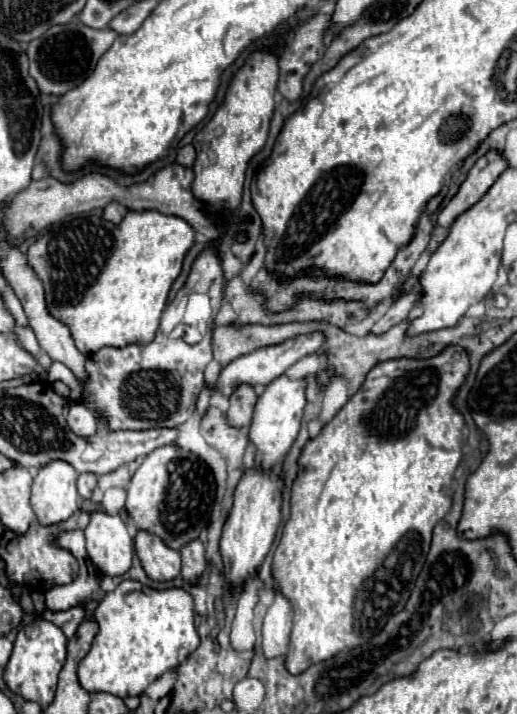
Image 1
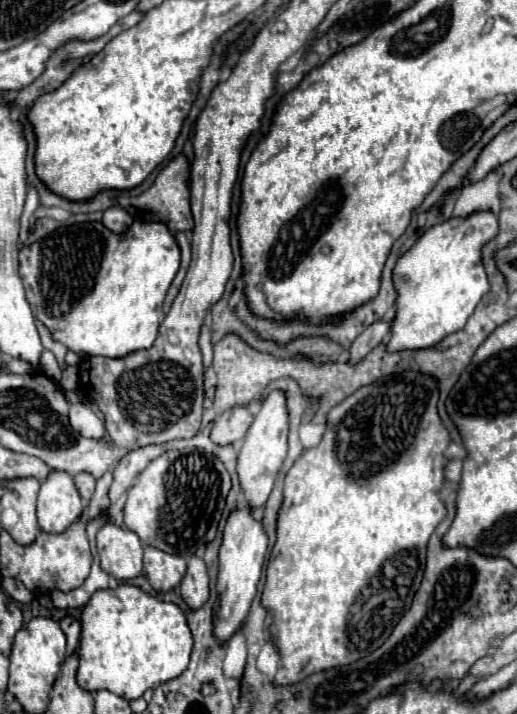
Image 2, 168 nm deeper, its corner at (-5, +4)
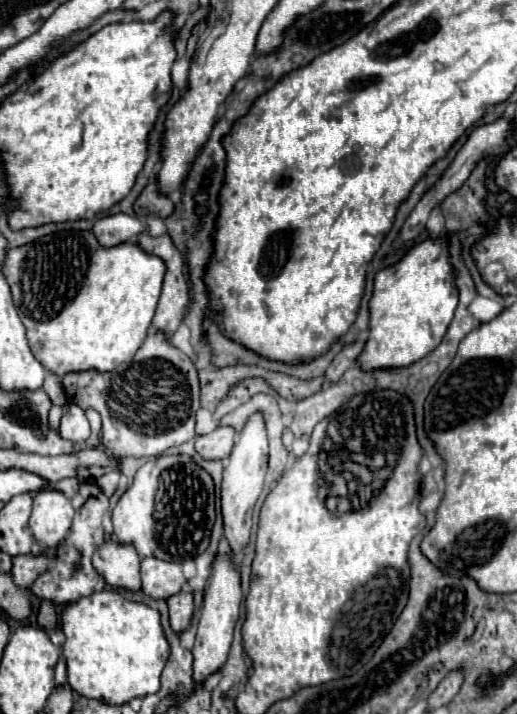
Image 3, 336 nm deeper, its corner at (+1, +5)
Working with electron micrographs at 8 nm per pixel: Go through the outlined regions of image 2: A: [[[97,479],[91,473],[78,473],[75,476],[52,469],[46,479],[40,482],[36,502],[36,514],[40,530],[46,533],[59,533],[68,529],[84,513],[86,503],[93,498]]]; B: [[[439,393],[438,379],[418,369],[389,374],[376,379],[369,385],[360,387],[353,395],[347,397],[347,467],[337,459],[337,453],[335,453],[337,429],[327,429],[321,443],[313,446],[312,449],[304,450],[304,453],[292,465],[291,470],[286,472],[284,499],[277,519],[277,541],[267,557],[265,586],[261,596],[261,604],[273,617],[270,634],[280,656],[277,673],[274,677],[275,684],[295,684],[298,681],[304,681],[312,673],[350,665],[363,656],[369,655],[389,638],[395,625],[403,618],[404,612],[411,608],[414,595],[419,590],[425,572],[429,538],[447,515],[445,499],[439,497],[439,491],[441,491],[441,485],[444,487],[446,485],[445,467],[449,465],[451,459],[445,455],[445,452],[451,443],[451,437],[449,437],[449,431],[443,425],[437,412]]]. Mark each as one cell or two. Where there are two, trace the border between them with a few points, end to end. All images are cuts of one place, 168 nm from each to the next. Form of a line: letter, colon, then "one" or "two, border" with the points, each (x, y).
A: two, border (74, 476), (74, 485), (85, 504)
B: one

